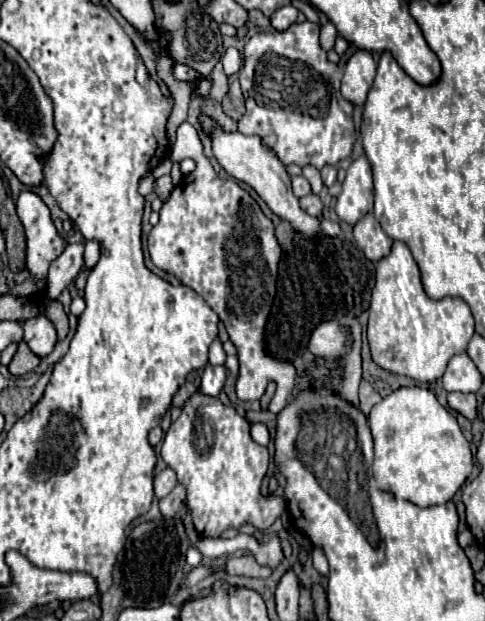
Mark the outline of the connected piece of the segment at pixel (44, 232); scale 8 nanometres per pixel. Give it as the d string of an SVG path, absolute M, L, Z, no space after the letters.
M24 189L16 199L16 211L26 229L26 267L34 279L44 279L50 261L64 251L66 243L58 235L50 211L36 191Z

